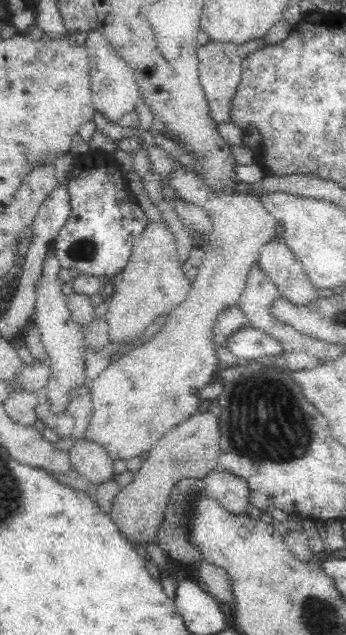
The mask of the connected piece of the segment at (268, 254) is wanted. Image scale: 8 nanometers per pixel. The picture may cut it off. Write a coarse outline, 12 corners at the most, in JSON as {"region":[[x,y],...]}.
{"region":[[280,238],[257,263],[289,302],[318,296],[302,264]]}

